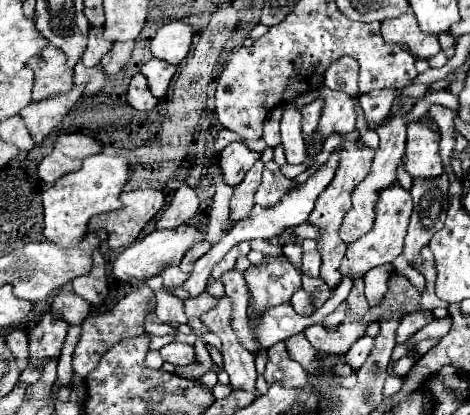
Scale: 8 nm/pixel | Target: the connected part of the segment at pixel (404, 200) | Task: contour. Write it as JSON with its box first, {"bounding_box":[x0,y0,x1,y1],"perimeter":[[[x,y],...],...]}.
{"bounding_box":[340,184,412,280],"perimeter":[[[396,184],[396,186],[388,188],[388,190],[382,190],[376,212],[378,212],[378,216],[376,216],[376,226],[374,226],[372,234],[366,234],[364,238],[360,238],[352,246],[348,246],[348,252],[346,252],[344,262],[340,266],[342,278],[350,276],[352,280],[358,280],[368,270],[372,270],[376,266],[382,266],[382,264],[390,264],[402,254],[402,246],[404,246],[406,230],[408,230],[408,218],[412,214],[410,192],[406,192],[400,184]]]}

